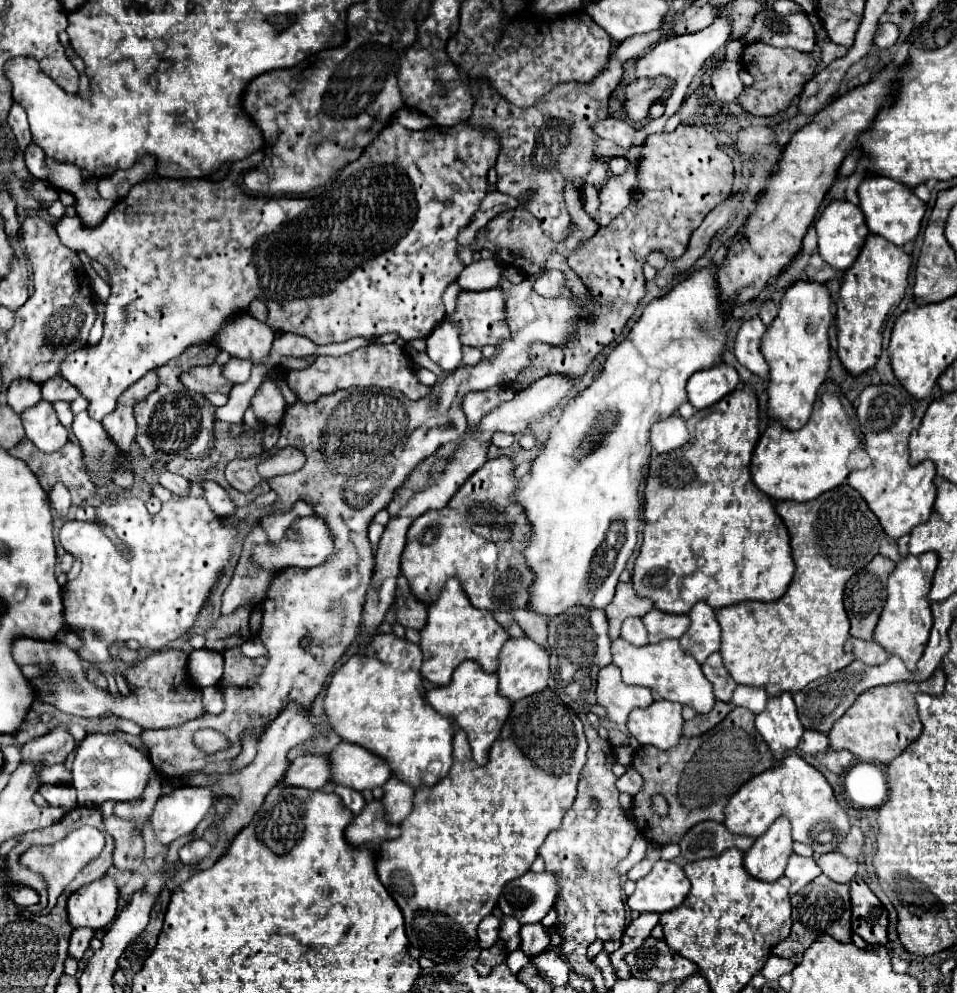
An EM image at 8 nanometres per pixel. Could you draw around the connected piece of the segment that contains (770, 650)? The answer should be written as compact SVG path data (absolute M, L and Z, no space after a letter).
M847 483L819 495L813 501L777 501L775 509L785 521L791 535L791 549L795 559L795 577L787 593L771 603L763 601L743 601L729 605L717 611L717 621L721 625L721 657L731 677L737 683L751 687L767 687L769 695L781 691L801 691L807 683L847 667L855 655L847 655L843 645L849 635L849 619L843 607L843 593L847 581L861 571L875 555L879 555L879 543L885 537L885 531L879 525L877 515L869 509L865 499Z

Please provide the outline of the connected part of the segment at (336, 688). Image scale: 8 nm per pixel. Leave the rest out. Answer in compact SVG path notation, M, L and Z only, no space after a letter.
M377 633L373 635L369 649L355 653L347 663L335 671L327 695L325 695L325 713L329 717L335 733L349 743L357 743L371 753L385 759L399 779L419 787L421 783L433 785L441 781L453 763L453 731L455 723L451 717L439 715L425 697L423 677L421 677L421 649L419 645L401 639L393 633Z

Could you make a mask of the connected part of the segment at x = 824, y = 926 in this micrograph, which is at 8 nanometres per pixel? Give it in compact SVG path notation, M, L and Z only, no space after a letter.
M819 875L813 879L805 889L801 889L797 895L791 897L793 905L793 927L785 941L777 943L773 947L773 955L785 957L793 963L801 963L803 953L819 935L831 935L833 939L841 943L851 941L851 897L849 897L849 885L835 883L827 875Z

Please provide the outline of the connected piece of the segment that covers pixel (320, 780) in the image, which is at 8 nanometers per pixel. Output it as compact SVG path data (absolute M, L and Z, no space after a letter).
M303 755L291 763L281 783L289 783L293 787L323 789L331 777L329 769L331 769L329 755Z

